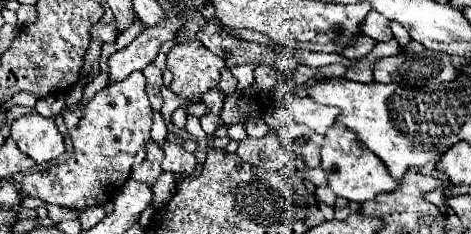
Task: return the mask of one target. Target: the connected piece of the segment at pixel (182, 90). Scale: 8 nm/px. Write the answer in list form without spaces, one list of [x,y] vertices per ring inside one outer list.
[[[202,42],[176,44],[166,56],[168,70],[172,72],[170,90],[182,98],[196,98],[216,88],[220,72],[226,68],[224,60],[212,54]]]

